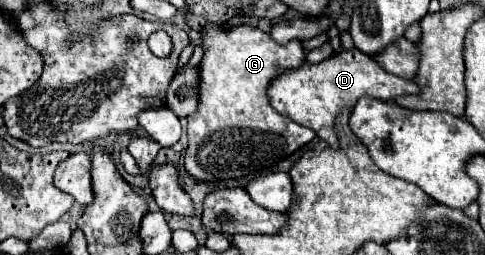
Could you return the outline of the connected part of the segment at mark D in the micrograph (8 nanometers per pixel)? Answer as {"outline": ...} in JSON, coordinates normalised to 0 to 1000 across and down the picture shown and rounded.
{"outline":[[[736,192],[703,200],[699,216],[687,216],[649,255],[629,239],[625,263],[584,278],[575,302],[559,310],[551,349],[555,404],[571,443],[596,459],[600,475],[625,498],[645,506],[654,537],[674,553],[687,584],[699,584],[699,545],[687,498],[691,451],[703,443],[707,420],[728,427],[736,388],[748,373],[802,396],[827,373],[847,373],[847,365],[864,365],[864,341],[847,310],[831,310],[798,286],[765,224],[748,224],[748,208],[740,208]]]}

